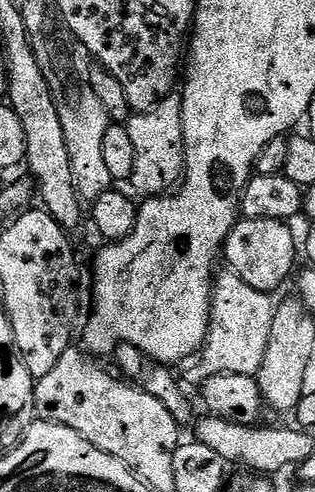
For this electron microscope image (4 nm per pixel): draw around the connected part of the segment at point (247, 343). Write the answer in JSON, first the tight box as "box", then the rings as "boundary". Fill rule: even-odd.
{"box":[198,272,275,376],"boundary":[[[232,272],[219,273],[212,283],[212,297],[210,300],[210,331],[206,334],[206,345],[200,351],[200,359],[198,370],[202,376],[212,374],[253,374],[257,375],[260,364],[264,364],[264,352],[268,352],[268,336],[272,332],[272,316],[274,315],[275,299],[271,295],[264,292],[256,292],[256,288],[251,288],[249,284],[244,284],[244,280],[240,280],[240,276],[236,276]]]}

